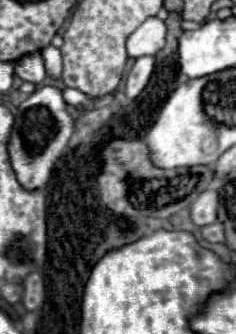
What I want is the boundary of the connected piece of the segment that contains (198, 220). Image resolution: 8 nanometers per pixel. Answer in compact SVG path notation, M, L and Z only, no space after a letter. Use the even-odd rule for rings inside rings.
M216 190L202 192L202 196L198 196L198 200L192 204L190 214L192 214L192 220L196 226L208 226L208 224L216 222L218 192Z

